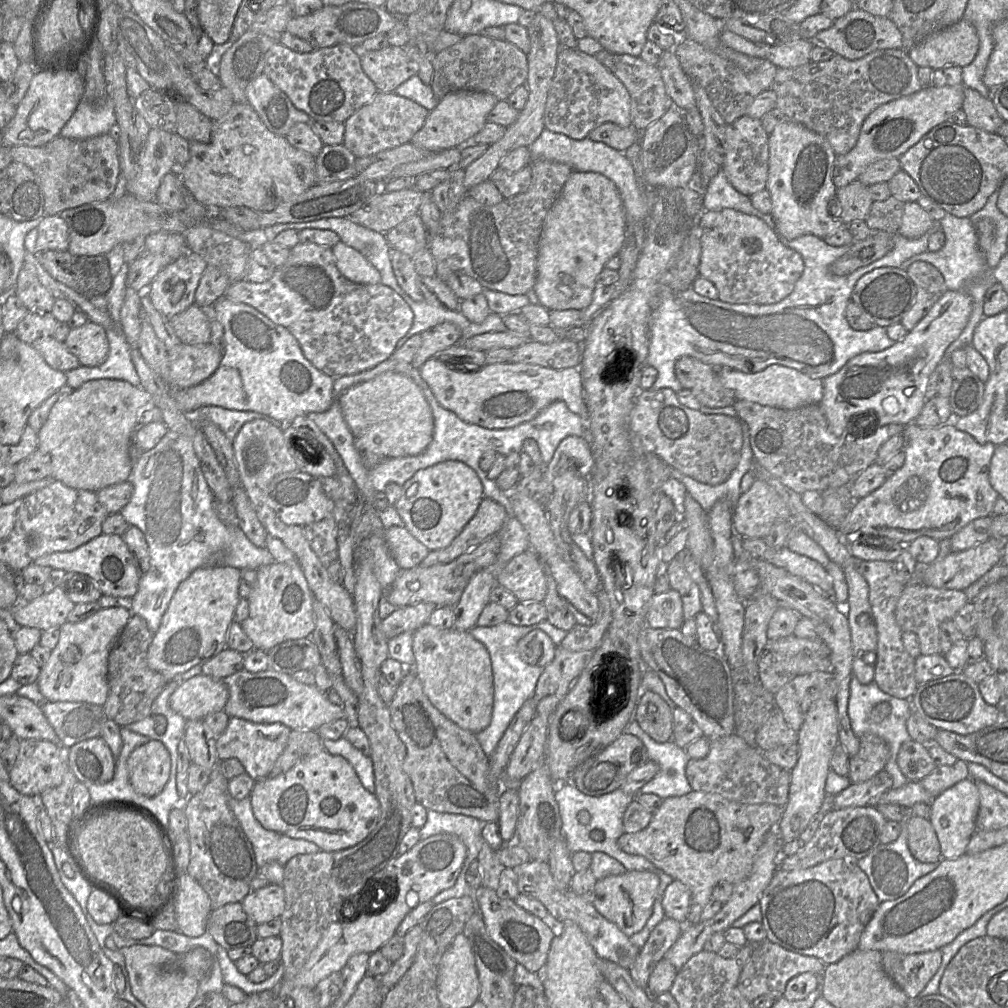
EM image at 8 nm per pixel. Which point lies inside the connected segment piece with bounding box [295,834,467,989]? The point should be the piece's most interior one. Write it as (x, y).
(432, 865)

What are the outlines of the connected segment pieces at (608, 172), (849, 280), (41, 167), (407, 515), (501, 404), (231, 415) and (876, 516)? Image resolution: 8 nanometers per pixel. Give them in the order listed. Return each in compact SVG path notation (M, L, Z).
M544 128L536 140L529 146L532 159L545 159L564 163L578 172L596 172L611 180L618 189L623 201L628 222L646 223L653 198L657 189L652 189L646 184L640 184L636 178L632 164L623 152L609 147L603 142L593 141L588 137L575 140L564 134L552 132Z
M934 223L933 227L917 239L908 239L896 233L894 247L885 256L844 276L834 275L831 266L849 250L850 245L831 246L825 243L823 238L814 235L803 235L792 240L779 236L785 246L801 255L804 269L792 292L774 304L730 304L701 296L691 287L684 291L673 291L664 284L659 290L659 302L650 320L646 363L657 370L658 376L649 390L670 388L676 394L683 390L675 375L675 362L682 356L694 357L716 369L731 368L744 373L757 373L770 365L779 364L798 370L811 378L823 380L861 353L879 352L892 346L895 342L888 337L884 327L874 325L867 331L852 329L845 317L846 306L860 277L881 267L900 268L907 259L927 251L928 240L937 230L940 230L939 223Z
M108 134L83 140L58 136L42 146L11 146L12 161L28 166L39 178L44 194L44 215L59 215L69 208L109 199L119 174L118 143Z
M447 460L418 470L402 485L401 497L394 508L404 527L430 551L448 547L472 519L484 498L483 486L476 472L463 462Z
M433 357L426 360L418 370L436 401L443 408L453 412L464 422L483 428L505 429L514 427L535 418L544 408L559 400L565 402L571 412L587 421L588 412L579 367L556 370L528 363L494 363L485 364L481 368L474 369L475 371L459 371Z
M219 406L202 407L193 415L196 424L199 420L213 422L231 442L233 442L240 428L252 420L264 420L281 429L283 426L282 422L262 413L230 410Z
M915 423L903 430L905 461L903 466L875 491L864 498L855 500L845 519L836 529L844 539L877 535L900 544L908 544L921 536L941 541L950 539L955 533L971 521L993 515L993 507L999 494L989 482L989 466L996 445L979 444L963 431L946 423L936 428L922 428Z

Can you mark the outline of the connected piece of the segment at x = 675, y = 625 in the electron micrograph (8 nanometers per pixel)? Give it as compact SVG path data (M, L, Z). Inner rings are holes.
M669 589L666 592L652 596L646 614L646 626L654 629L680 629L684 621L682 600L679 592Z

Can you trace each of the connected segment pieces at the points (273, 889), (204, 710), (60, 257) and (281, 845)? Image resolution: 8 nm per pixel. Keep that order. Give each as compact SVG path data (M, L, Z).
M269 884L250 892L241 902L245 913L257 924L280 918L285 909L285 895L281 885Z
M201 674L179 685L170 697L169 705L187 721L203 720L224 710L228 699L229 690L223 680Z
M42 250L33 254L39 264L54 280L88 299L97 295L105 295L112 286L115 276L111 274L109 261L105 255L76 256L68 251L58 250Z
M228 793L228 804L252 844L258 869L273 861L286 865L298 855L321 851L313 842L266 830L253 814L250 796L236 800Z

